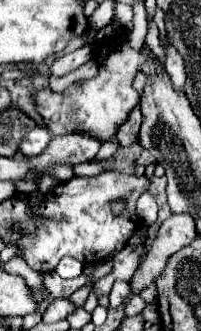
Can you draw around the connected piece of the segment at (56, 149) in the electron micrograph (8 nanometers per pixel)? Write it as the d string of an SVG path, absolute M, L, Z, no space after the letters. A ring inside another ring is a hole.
M70 132L64 136L54 136L50 146L40 156L30 158L30 162L36 170L44 170L58 162L76 166L76 164L92 160L102 148L102 144L104 144L102 140L94 138L88 132Z

